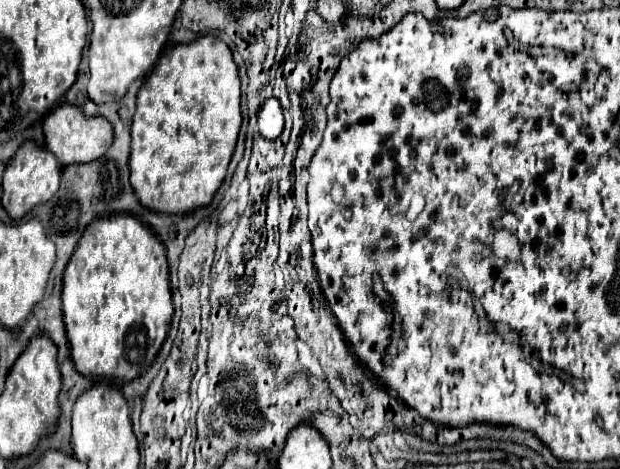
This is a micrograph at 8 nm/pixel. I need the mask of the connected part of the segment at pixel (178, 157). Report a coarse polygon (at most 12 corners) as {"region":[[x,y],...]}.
{"region":[[231,49],[159,57],[137,95],[131,185],[183,215],[221,187],[241,127]]}

